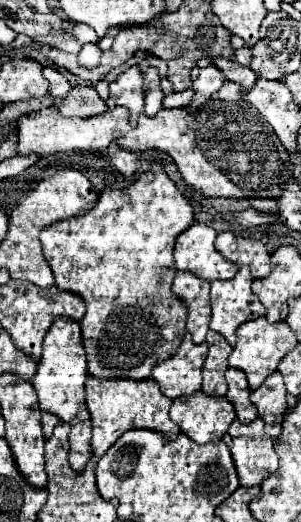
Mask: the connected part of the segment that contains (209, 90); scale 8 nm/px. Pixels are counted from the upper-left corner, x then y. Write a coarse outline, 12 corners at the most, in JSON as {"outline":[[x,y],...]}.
{"outline":[[200,69],[188,107],[198,109],[222,87],[222,69]]}

